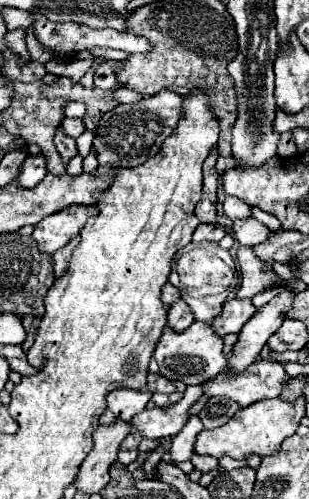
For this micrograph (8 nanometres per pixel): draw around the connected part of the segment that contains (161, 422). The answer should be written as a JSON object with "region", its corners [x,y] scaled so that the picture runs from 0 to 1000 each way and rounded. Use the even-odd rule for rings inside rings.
{"region":[[[605,772],[592,800],[573,804],[566,812],[540,820],[515,820],[515,816],[463,820],[463,828],[450,828],[424,844],[430,864],[456,864],[482,880],[573,872],[612,840],[612,820],[657,796],[657,788],[663,788],[657,772]]]}

